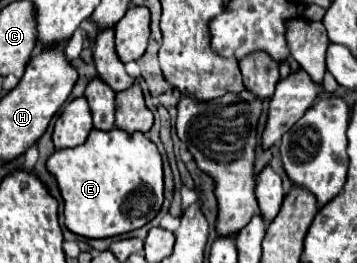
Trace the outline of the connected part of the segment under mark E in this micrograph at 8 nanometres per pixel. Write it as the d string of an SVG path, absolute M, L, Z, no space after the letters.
M114 127L112 131L96 131L92 129L86 143L74 147L74 149L60 149L52 153L52 157L46 161L48 169L54 173L60 193L66 203L66 227L82 237L102 239L102 237L114 237L124 235L128 231L140 229L148 221L152 221L164 201L164 181L162 181L162 157L156 149L156 145L144 135L128 135Z

